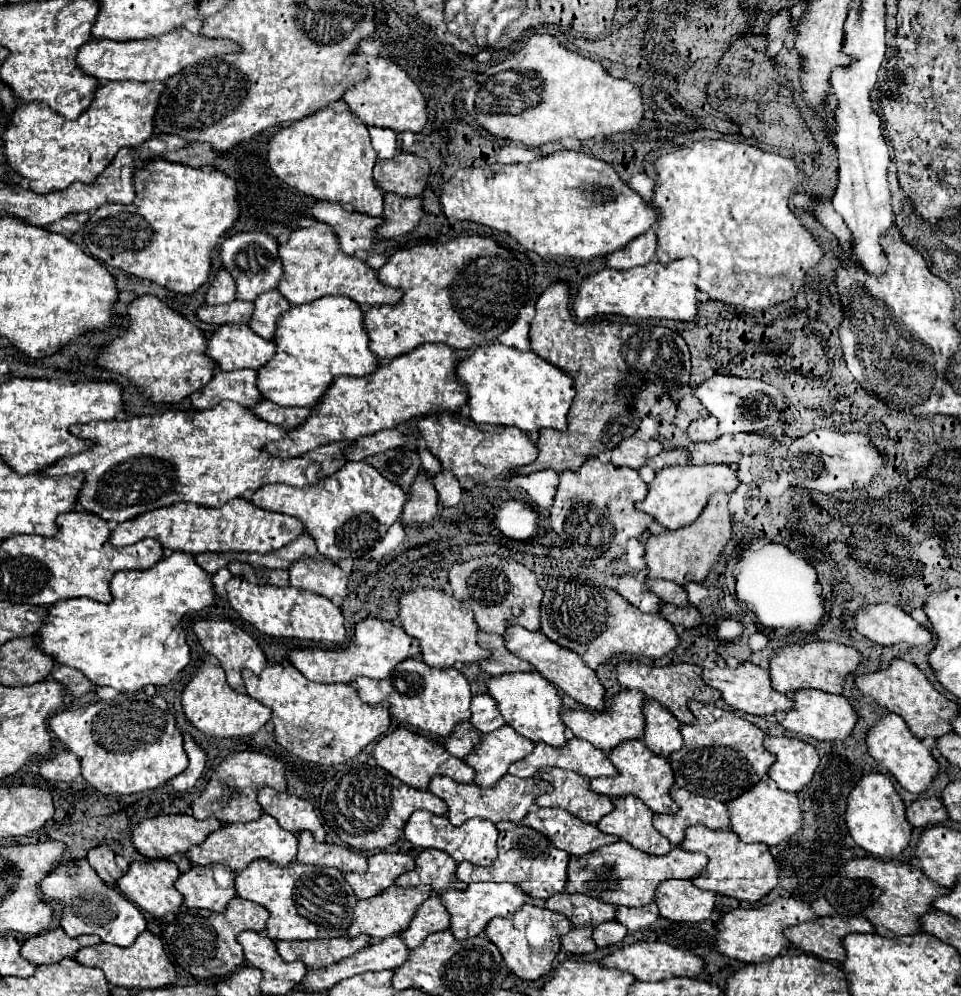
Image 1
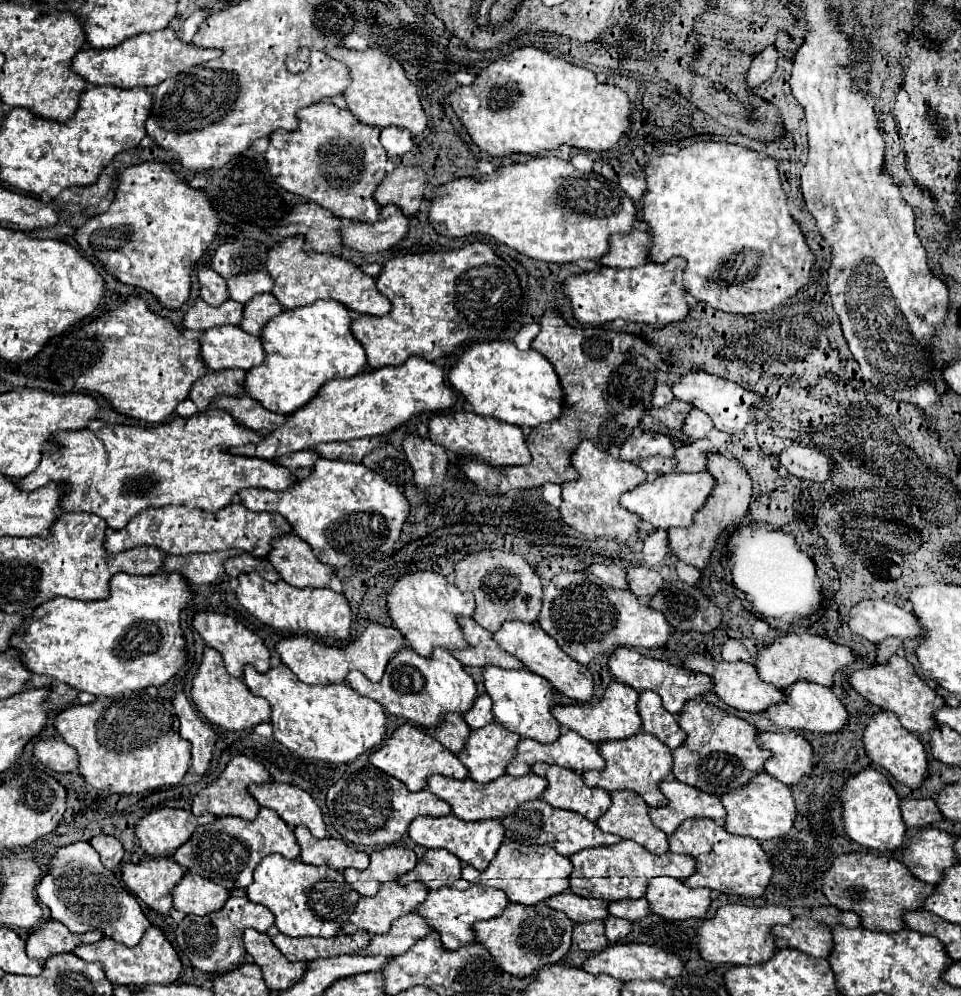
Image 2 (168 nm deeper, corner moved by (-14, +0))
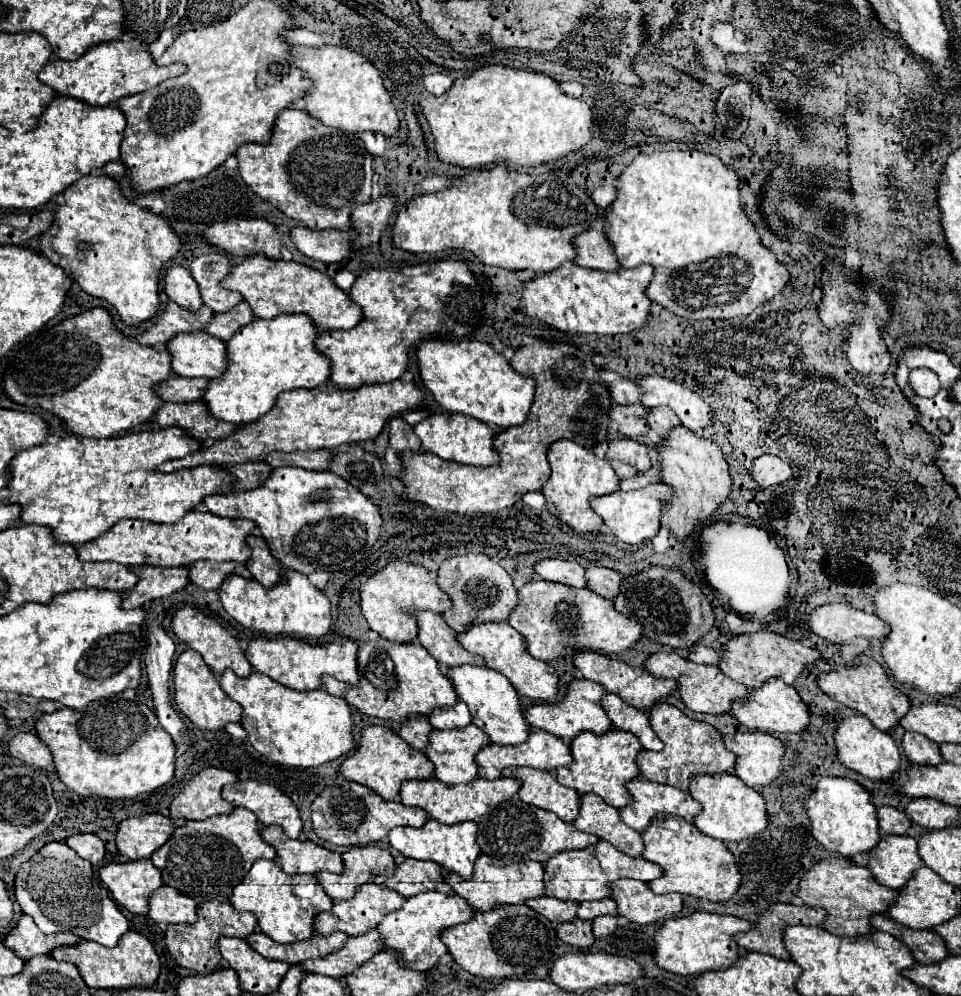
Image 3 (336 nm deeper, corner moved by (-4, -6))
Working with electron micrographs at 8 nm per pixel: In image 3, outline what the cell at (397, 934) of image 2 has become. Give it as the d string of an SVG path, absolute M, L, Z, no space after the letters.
M371 929L365 935L349 937L345 945L339 951L329 953L329 957L321 957L317 961L303 961L297 965L305 965L309 973L319 973L319 975L339 979L339 977L353 973L361 963L365 963L369 957L373 957L381 949L383 945L379 941L379 931Z

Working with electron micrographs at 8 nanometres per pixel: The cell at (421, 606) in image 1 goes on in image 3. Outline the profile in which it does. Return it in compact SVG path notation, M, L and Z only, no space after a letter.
M391 561L373 577L369 577L359 587L359 599L361 599L359 601L361 613L367 619L371 631L379 633L383 639L389 639L393 643L409 643L417 637L417 623L411 615L405 613L405 609L417 607L417 609L429 609L439 613L451 609L447 593L439 589L439 585L429 575L429 571L421 565L413 565L405 561Z

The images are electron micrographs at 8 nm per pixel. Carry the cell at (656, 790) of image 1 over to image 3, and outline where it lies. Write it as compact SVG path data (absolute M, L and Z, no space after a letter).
M611 729L609 733L595 735L591 731L579 733L579 737L573 737L569 743L573 753L573 765L565 765L555 771L555 777L561 785L573 787L575 791L583 793L595 793L611 807L621 809L623 805L629 805L631 795L627 793L625 785L639 775L639 769L635 765L635 757L641 751L641 743L633 733L625 733L619 729Z

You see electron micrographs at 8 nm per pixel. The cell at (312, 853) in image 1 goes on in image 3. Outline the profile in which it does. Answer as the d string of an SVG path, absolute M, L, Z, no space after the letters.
M277 825L263 827L261 839L267 841L271 847L275 847L275 851L277 851L275 861L281 865L281 869L287 875L297 875L297 873L315 875L319 871L341 873L341 869L343 869L343 859L339 853L329 851L311 841L289 839L289 837L285 837L283 829Z

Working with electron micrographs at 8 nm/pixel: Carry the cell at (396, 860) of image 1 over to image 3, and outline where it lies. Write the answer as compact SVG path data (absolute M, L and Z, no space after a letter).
M351 847L349 851L341 853L345 869L339 875L329 871L321 871L317 875L321 887L333 901L351 899L359 885L369 883L373 875L391 875L395 871L395 861L387 849L381 847Z

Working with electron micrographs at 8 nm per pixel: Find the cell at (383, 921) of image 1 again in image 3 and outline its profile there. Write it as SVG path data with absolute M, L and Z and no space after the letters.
M365 883L365 885L357 887L357 893L351 899L335 901L333 909L329 909L323 915L317 915L317 921L313 923L313 927L321 935L329 935L333 931L341 931L341 933L347 933L347 935L361 935L361 933L367 933L369 929L375 929L387 913L399 909L403 903L405 903L405 897L391 891L389 887Z

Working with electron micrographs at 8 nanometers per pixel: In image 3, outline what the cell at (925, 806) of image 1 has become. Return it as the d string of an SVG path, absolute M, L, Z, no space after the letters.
M881 805L877 807L877 819L879 819L879 831L881 833L893 833L893 835L905 835L911 819L905 815L905 811Z

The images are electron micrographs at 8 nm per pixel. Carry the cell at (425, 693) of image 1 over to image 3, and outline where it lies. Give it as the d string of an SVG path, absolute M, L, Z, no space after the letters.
M385 639L365 641L357 651L357 669L361 673L357 685L347 685L337 681L335 677L321 677L323 689L329 695L337 695L345 699L351 707L359 709L369 717L405 721L407 715L427 715L435 707L457 703L457 693L453 693L453 685L441 673L439 663L429 655L429 651L417 643L391 643Z

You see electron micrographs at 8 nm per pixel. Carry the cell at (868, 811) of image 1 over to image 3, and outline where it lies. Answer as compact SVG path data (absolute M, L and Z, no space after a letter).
M823 777L819 779L813 793L805 799L805 811L811 821L811 835L825 849L841 853L845 857L865 853L879 841L877 809L869 803L871 793L853 779Z

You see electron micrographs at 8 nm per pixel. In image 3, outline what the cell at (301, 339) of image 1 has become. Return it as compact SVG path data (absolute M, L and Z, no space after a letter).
M279 315L275 319L253 319L249 325L237 329L233 337L225 343L227 347L227 371L209 381L209 389L205 389L205 395L201 397L203 403L209 407L209 413L217 417L219 421L227 423L249 423L257 417L265 415L273 405L279 393L291 391L291 389L313 389L319 387L329 379L329 361L315 351L315 325L307 315Z

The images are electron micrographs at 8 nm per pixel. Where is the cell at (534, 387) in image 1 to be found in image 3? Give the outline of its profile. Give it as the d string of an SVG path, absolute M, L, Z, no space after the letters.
M429 339L417 345L415 359L423 385L433 393L435 401L443 409L471 415L499 429L525 423L525 417L533 403L535 381L531 377L515 373L507 359L489 343Z

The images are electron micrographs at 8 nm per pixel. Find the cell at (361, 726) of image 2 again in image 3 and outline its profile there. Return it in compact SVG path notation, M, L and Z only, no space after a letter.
M225 669L225 673L221 673L219 679L221 689L243 707L243 715L241 715L241 725L247 731L247 741L269 761L277 763L277 765L285 765L285 767L317 767L323 765L327 761L333 761L341 755L351 753L357 743L351 735L353 731L353 717L351 717L351 705L341 699L341 697L333 697L323 689L317 691L293 691L289 687L283 687L279 683L275 683L273 679L253 671L249 677L237 677L233 671Z

